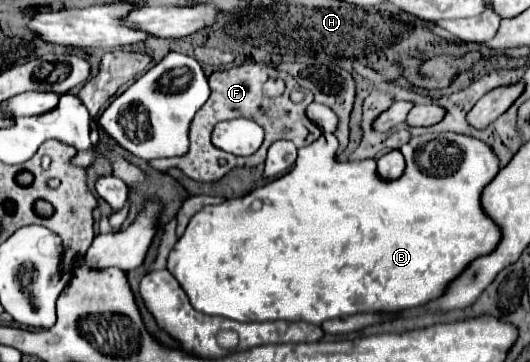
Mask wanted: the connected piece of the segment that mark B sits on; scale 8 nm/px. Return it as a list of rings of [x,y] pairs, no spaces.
[[[324,132],[316,141],[306,147],[298,149],[296,165],[290,173],[282,175],[250,191],[238,199],[226,199],[222,205],[208,205],[200,209],[188,223],[182,239],[178,239],[167,260],[167,269],[186,291],[190,303],[204,311],[206,315],[220,315],[234,321],[306,321],[312,325],[322,325],[326,319],[336,319],[354,313],[370,313],[370,311],[404,311],[418,305],[428,303],[434,297],[444,293],[444,287],[462,273],[462,269],[476,257],[490,253],[500,241],[498,225],[482,211],[480,207],[480,193],[484,185],[488,185],[498,173],[498,157],[492,149],[482,143],[480,139],[456,135],[456,133],[426,133],[420,137],[412,137],[400,151],[406,157],[406,171],[398,181],[384,181],[378,171],[374,159],[364,161],[336,161],[336,155],[326,146],[337,146],[338,140],[332,133]]]

